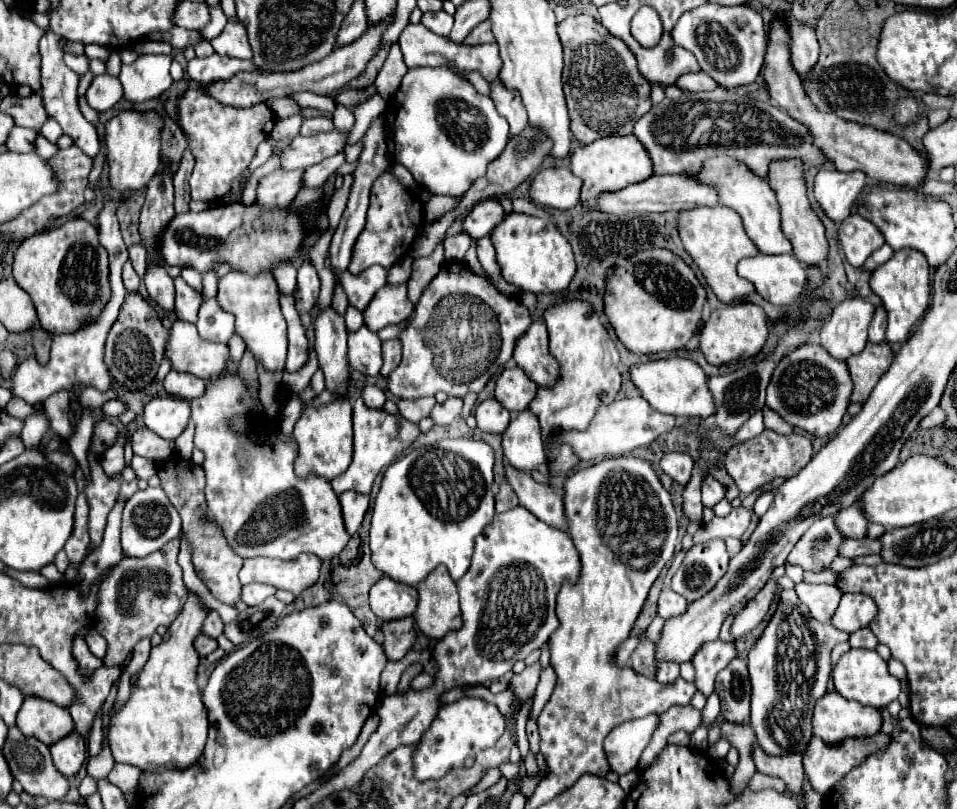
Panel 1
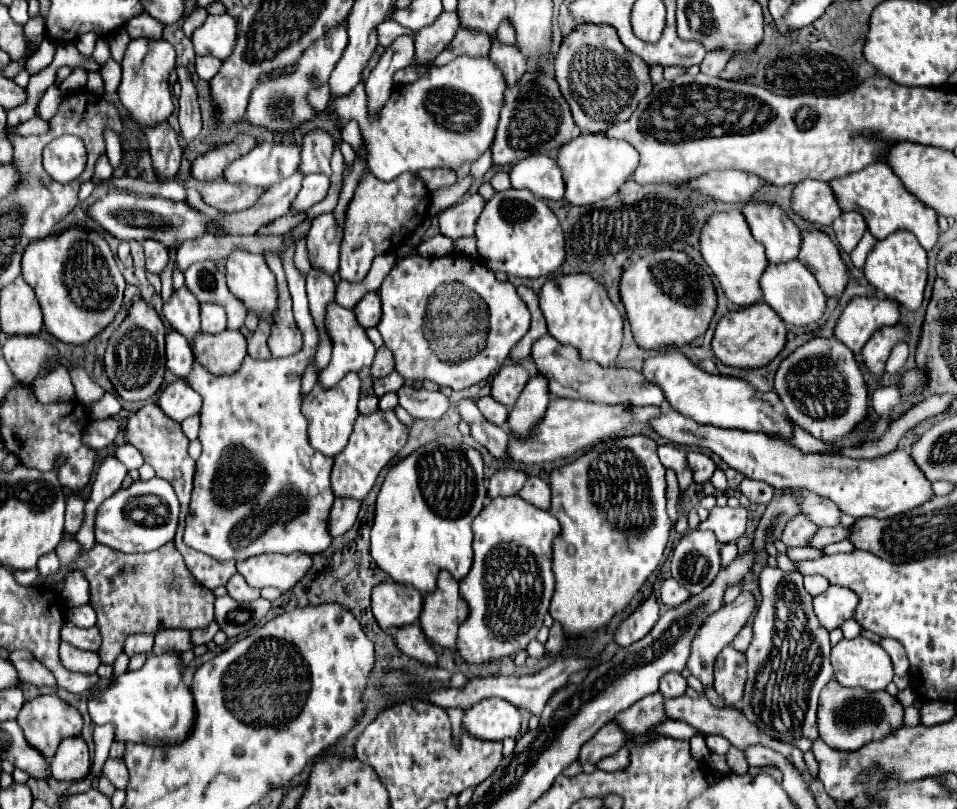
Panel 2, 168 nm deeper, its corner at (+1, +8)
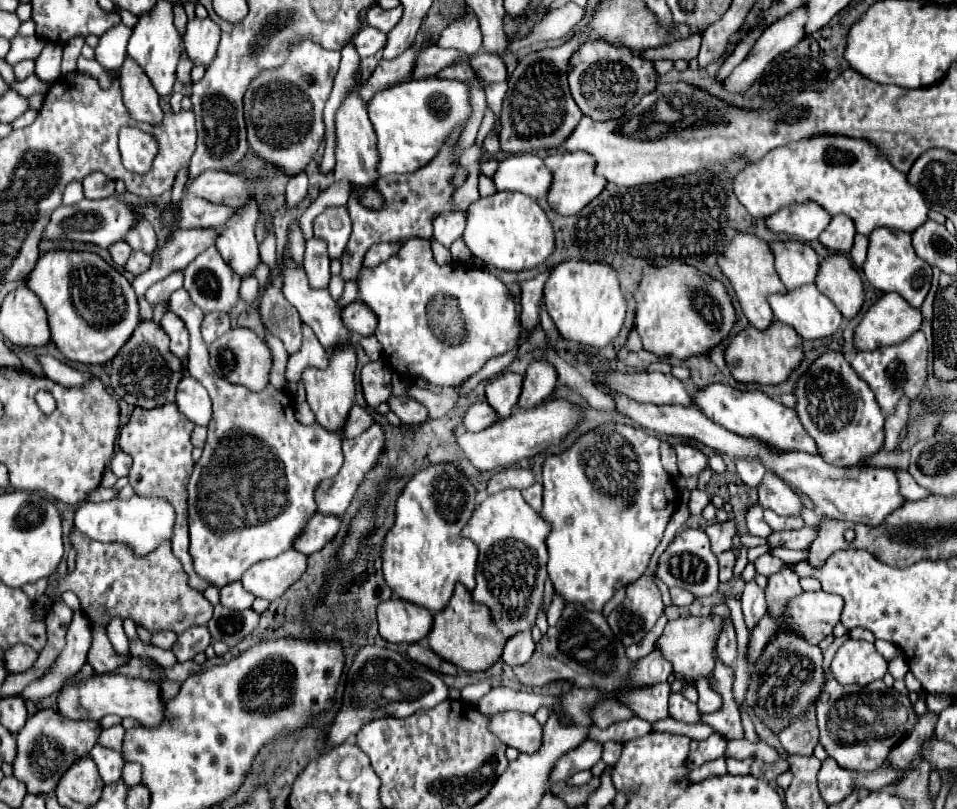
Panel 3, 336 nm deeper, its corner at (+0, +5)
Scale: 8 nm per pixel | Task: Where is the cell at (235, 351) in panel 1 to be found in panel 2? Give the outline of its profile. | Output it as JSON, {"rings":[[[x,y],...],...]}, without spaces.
{"rings":[[[201,262],[191,266],[185,272],[185,286],[199,302],[213,302],[223,306],[227,310],[227,328],[241,330],[247,310],[243,302],[229,292],[225,276],[217,270],[215,262]]]}

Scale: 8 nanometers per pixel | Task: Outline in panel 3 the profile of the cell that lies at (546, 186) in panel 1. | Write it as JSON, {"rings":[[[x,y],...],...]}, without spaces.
{"rings":[[[520,153],[502,159],[492,181],[498,191],[518,191],[532,199],[542,199],[550,189],[552,175],[540,155]]]}

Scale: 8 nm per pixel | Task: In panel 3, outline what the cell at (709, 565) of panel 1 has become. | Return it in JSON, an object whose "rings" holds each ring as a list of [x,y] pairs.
{"rings":[[[684,529],[660,555],[658,577],[668,587],[680,587],[694,597],[708,597],[718,589],[718,559],[710,551],[710,539],[702,529]]]}

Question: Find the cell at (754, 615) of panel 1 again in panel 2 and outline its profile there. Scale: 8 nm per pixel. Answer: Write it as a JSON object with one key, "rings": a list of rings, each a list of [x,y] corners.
{"rings":[[[741,592],[735,602],[723,604],[717,612],[709,614],[709,616],[703,620],[701,628],[699,628],[697,634],[693,636],[691,654],[689,654],[689,660],[687,660],[687,666],[685,666],[685,668],[691,672],[691,676],[695,676],[695,678],[701,680],[701,684],[705,684],[705,686],[711,686],[711,684],[713,684],[713,664],[715,664],[717,654],[719,654],[719,652],[737,636],[737,632],[747,624],[749,616],[751,616],[751,612],[753,612],[753,606],[755,606],[753,594],[751,594],[751,592]]]}

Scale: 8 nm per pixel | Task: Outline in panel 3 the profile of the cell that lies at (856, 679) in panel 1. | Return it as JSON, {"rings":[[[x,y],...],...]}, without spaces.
{"rings":[[[846,639],[836,651],[830,673],[840,685],[868,685],[886,675],[888,661],[876,651],[874,643]]]}

